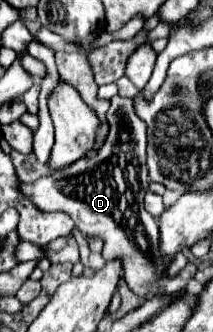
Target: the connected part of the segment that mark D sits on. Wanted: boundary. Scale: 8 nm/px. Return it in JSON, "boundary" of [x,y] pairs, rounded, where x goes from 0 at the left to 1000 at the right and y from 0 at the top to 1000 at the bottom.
{"boundary":[[[540,286],[521,298],[521,322],[502,334],[512,364],[512,407],[493,437],[465,449],[465,461],[437,479],[371,479],[324,503],[296,503],[221,533],[174,539],[164,551],[89,551],[99,587],[136,593],[174,630],[221,636],[296,636],[315,642],[352,690],[380,696],[399,714],[465,708],[493,726],[493,744],[474,756],[484,780],[568,780],[577,792],[577,834],[606,858],[606,870],[681,895],[690,883],[746,889],[812,889],[878,864],[887,840],[925,822],[925,804],[906,792],[878,792],[822,834],[784,834],[756,816],[728,816],[746,834],[737,864],[690,864],[671,846],[671,756],[728,756],[700,732],[700,684],[737,684],[737,666],[681,636],[671,593],[700,569],[700,533],[690,533],[690,491],[681,491],[681,370],[643,352],[624,298]]]}

